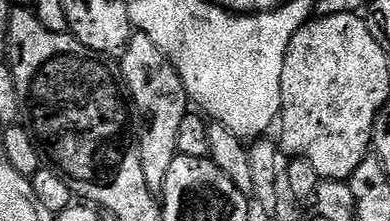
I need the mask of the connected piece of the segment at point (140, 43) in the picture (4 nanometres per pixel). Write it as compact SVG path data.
M136 32L123 49L121 58L123 84L129 90L129 101L137 114L141 172L145 174L145 183L149 183L149 191L159 195L163 192L165 175L169 167L173 167L173 159L179 156L177 134L181 128L181 119L185 119L189 111L189 98L181 83L181 75L177 75L165 51L161 51L161 47L157 47L149 35Z

